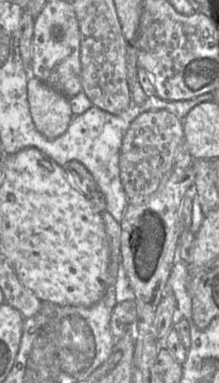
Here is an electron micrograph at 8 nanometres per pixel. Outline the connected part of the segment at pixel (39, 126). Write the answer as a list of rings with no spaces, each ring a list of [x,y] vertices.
[[[31,75],[27,98],[36,129],[44,137],[55,139],[67,130],[74,116],[67,96]]]

